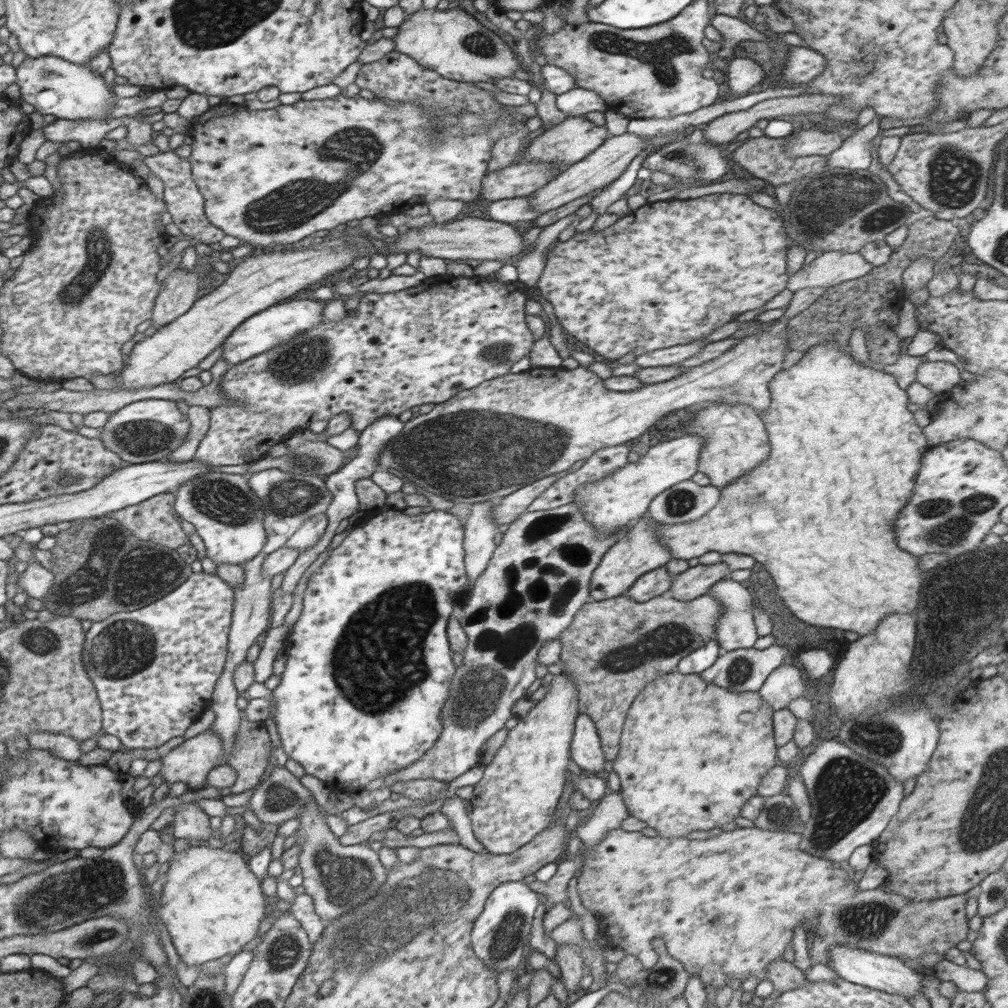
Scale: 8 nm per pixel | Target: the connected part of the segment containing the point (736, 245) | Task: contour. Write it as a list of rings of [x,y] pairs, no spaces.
[[[716,193],[686,200],[670,198],[666,201],[643,205],[604,230],[588,229],[576,233],[569,240],[556,243],[556,247],[547,253],[545,267],[536,288],[540,290],[541,296],[552,304],[556,319],[559,320],[564,332],[572,334],[576,340],[580,340],[582,344],[586,344],[588,348],[604,356],[610,363],[616,363],[617,359],[628,352],[638,355],[698,341],[699,338],[705,338],[720,327],[733,322],[748,310],[762,308],[766,302],[770,302],[774,296],[787,288],[790,277],[786,265],[788,264],[786,252],[789,249],[786,233],[784,226],[782,226],[782,219],[776,211],[754,203],[746,194]]]

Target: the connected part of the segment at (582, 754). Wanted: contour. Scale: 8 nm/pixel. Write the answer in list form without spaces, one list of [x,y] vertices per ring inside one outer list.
[[[588,715],[576,717],[570,756],[583,772],[591,774],[602,771],[606,764],[596,725]]]

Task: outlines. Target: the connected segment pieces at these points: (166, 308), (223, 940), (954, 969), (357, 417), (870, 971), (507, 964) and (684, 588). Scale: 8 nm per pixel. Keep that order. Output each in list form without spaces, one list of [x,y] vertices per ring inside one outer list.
[[[177,267],[164,279],[163,291],[157,298],[157,303],[152,316],[152,326],[157,330],[174,323],[185,312],[191,310],[191,306],[199,298],[199,275],[196,271],[186,272]]]
[[[193,843],[182,853],[174,852],[166,879],[166,885],[157,897],[157,914],[169,932],[180,960],[188,966],[196,967],[226,955],[238,954],[250,940],[256,938],[260,922],[270,912],[256,874],[248,868],[248,864],[242,860],[240,854],[226,852],[222,848],[212,848],[206,843]]]
[[[944,959],[935,966],[935,976],[942,980],[950,980],[957,984],[961,992],[983,991],[987,985],[987,976],[980,970],[969,966],[958,965]]]
[[[439,275],[435,278],[427,278],[422,283],[399,290],[398,292],[385,292],[384,294],[372,292],[365,293],[360,299],[358,309],[354,316],[346,314],[340,322],[325,320],[312,330],[303,332],[296,338],[291,338],[286,344],[271,348],[262,355],[254,356],[250,360],[231,366],[221,378],[221,389],[227,396],[227,402],[220,406],[210,408],[210,424],[207,433],[200,441],[194,460],[212,466],[234,466],[234,464],[246,464],[262,458],[274,444],[285,442],[292,432],[298,429],[308,428],[310,422],[316,420],[330,420],[337,414],[347,412],[351,416],[351,426],[360,434],[376,418],[385,414],[399,416],[412,406],[422,404],[440,404],[456,396],[460,391],[468,390],[505,374],[510,373],[511,366],[514,366],[521,358],[524,358],[533,347],[532,331],[528,329],[525,322],[524,303],[528,300],[528,287],[524,283],[500,283],[497,280],[482,278],[478,275],[472,276],[450,276]]]
[[[833,946],[829,950],[828,966],[837,972],[837,976],[860,986],[875,988],[888,994],[901,995],[907,999],[922,993],[924,975],[909,967],[901,959],[879,952],[869,952],[864,949],[848,949],[848,947]]]
[[[523,881],[505,882],[499,884],[488,895],[483,910],[479,917],[473,923],[471,930],[471,945],[476,956],[483,960],[483,963],[490,968],[496,969],[498,972],[504,970],[513,971],[520,964],[520,959],[524,950],[530,946],[530,928],[534,918],[534,912],[539,904],[538,894],[532,891]]]
[[[724,562],[694,566],[674,577],[667,595],[678,601],[695,600],[707,594],[720,580],[728,578],[730,571]]]

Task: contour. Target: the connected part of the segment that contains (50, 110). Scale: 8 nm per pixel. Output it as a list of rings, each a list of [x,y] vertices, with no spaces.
[[[58,56],[27,57],[16,68],[17,84],[20,87],[20,98],[41,111],[42,115],[52,115],[66,120],[110,120],[112,102],[116,96],[108,88],[102,76],[93,72],[89,64],[78,65]]]

